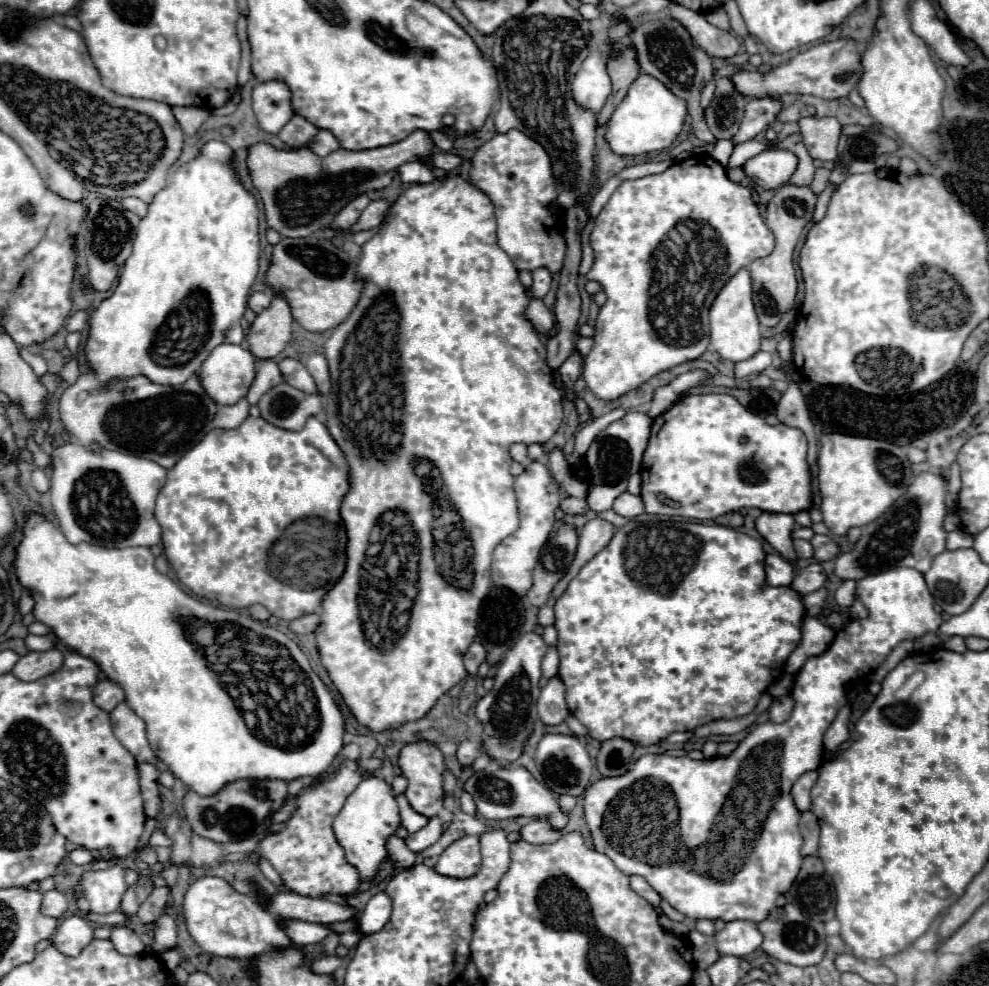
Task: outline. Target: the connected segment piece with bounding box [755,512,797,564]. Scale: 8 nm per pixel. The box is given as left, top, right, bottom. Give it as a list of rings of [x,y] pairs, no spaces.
[[[763,512],[755,520],[757,532],[777,550],[785,560],[791,564],[797,562],[797,554],[793,550],[793,540],[791,540],[791,530],[795,526],[793,514],[773,514],[773,512]]]

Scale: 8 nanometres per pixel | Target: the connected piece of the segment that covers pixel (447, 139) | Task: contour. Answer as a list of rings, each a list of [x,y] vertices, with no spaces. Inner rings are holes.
[[[433,132],[431,134],[431,140],[435,144],[437,150],[443,150],[443,152],[449,152],[453,148],[453,136],[445,134],[445,132]]]

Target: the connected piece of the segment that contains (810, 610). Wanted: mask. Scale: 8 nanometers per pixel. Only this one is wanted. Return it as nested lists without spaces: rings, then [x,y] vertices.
[[[825,588],[815,590],[815,592],[811,592],[811,594],[805,594],[805,596],[803,596],[803,606],[805,606],[807,614],[809,614],[809,616],[817,616],[817,614],[821,612],[821,606],[823,606],[825,598],[827,598],[827,590],[825,590]]]

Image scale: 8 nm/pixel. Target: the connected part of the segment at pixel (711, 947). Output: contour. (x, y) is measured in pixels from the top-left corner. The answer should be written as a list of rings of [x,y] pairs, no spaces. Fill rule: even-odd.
[[[693,930],[689,934],[689,940],[693,944],[693,956],[695,956],[697,968],[705,970],[705,968],[709,968],[719,958],[719,952],[715,948],[715,940],[711,936],[703,936],[697,930]]]

